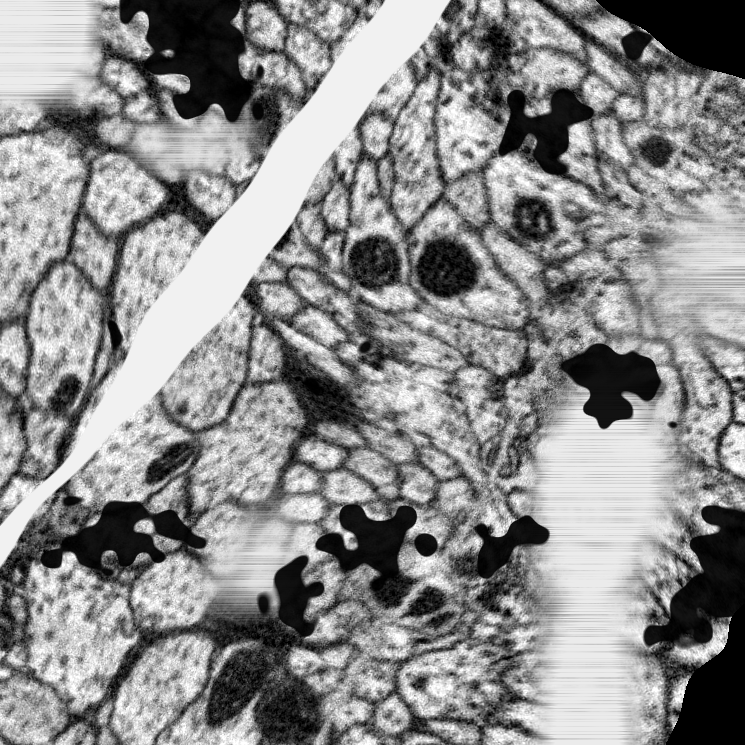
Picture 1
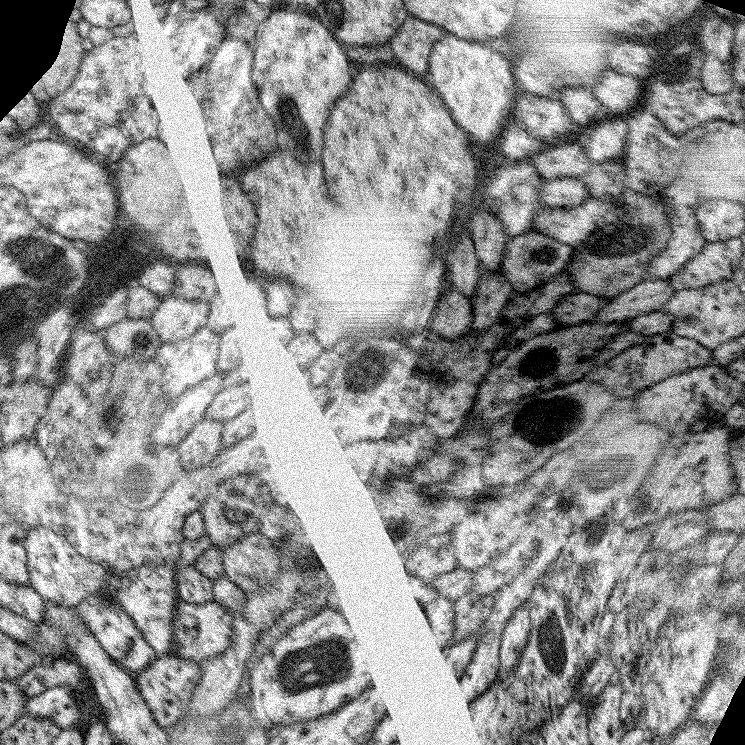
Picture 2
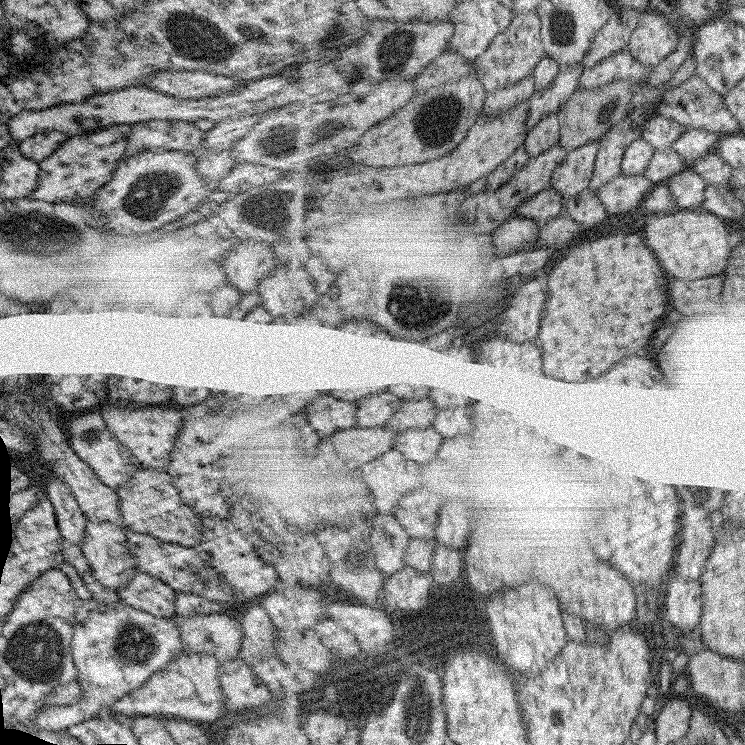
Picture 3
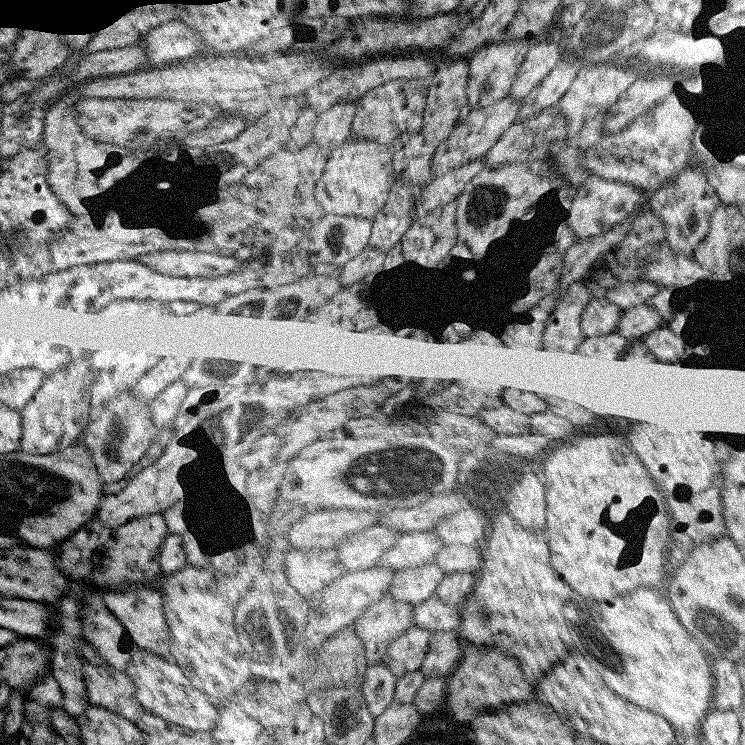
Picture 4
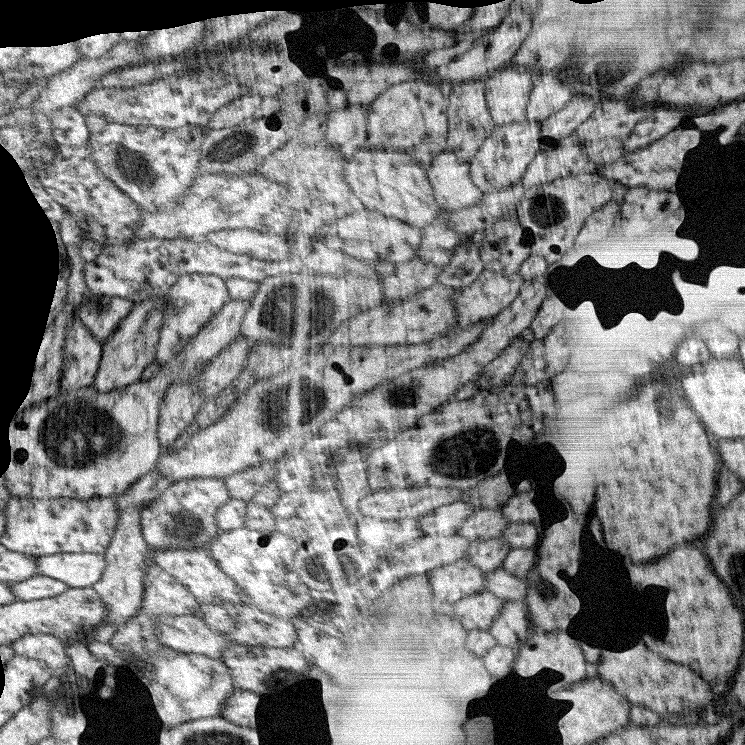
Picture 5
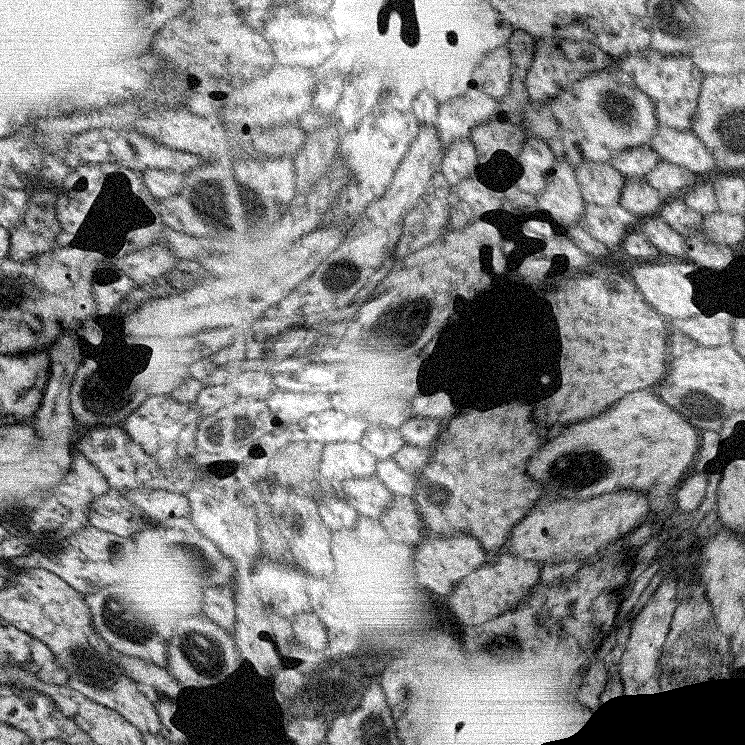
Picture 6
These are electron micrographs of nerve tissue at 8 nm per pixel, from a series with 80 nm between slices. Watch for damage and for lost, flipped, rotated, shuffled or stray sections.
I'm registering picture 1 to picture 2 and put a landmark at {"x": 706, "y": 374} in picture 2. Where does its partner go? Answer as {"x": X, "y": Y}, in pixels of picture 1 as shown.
{"x": 441, "y": 109}

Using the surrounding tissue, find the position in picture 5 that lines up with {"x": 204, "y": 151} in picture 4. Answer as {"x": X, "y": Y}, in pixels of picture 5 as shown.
{"x": 227, "y": 132}

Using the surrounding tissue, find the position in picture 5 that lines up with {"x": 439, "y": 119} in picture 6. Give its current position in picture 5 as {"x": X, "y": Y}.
{"x": 542, "y": 283}

